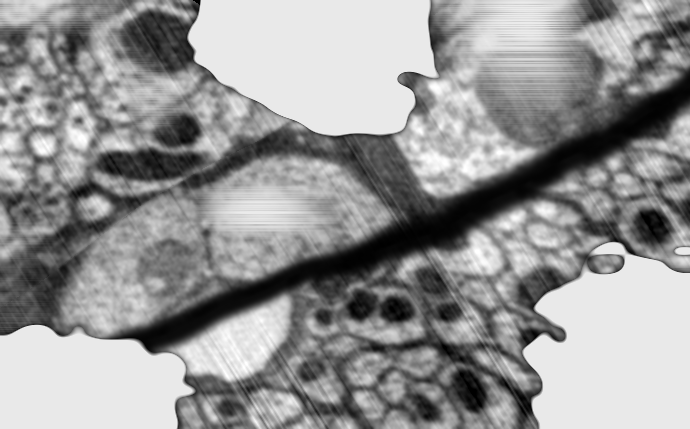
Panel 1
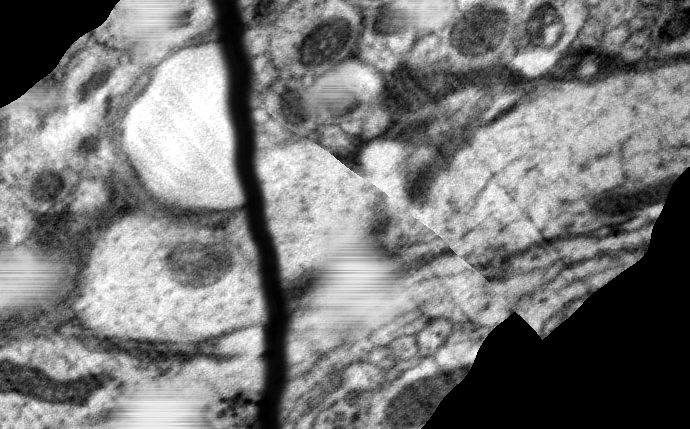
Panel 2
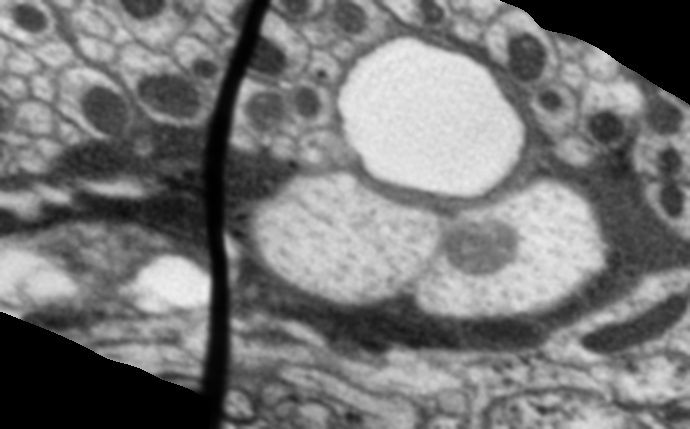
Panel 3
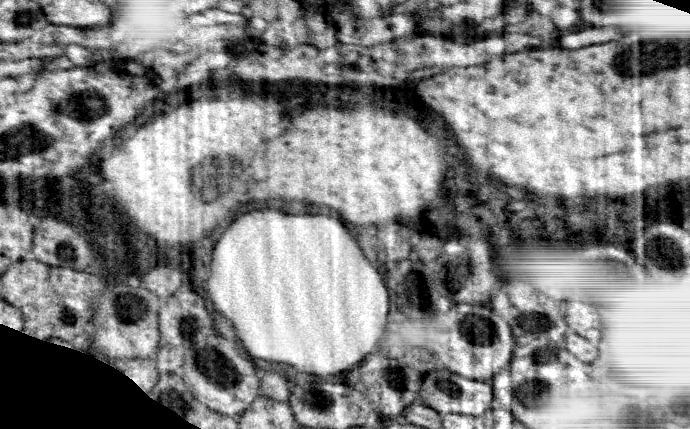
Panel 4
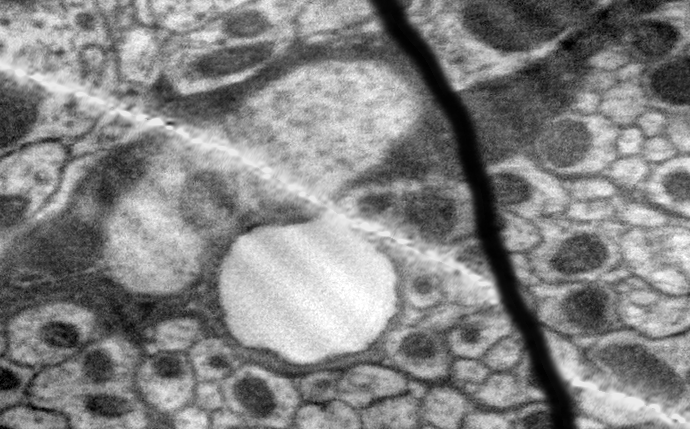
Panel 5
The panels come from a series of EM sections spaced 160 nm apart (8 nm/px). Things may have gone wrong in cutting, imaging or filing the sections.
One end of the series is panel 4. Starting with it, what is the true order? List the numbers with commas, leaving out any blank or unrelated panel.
4, 2, 3, 5, 1

